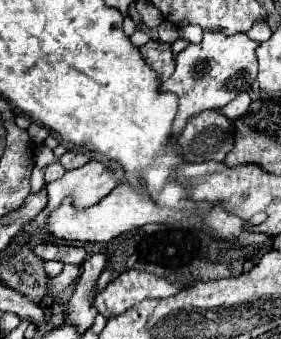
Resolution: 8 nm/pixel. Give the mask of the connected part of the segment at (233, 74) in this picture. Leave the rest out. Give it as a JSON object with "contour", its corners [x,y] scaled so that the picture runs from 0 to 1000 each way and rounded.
{"contour":[[[733,91],[719,127],[669,133],[648,156],[633,156],[619,221],[569,251],[577,274],[605,268],[633,286],[633,333],[605,392],[612,404],[633,404],[648,392],[669,345],[747,322],[783,322],[804,304],[819,304],[847,274],[890,268],[890,251],[918,215],[918,186],[904,156],[911,139],[918,127],[883,115],[875,97],[840,97],[804,109],[783,91],[769,97]]]}

